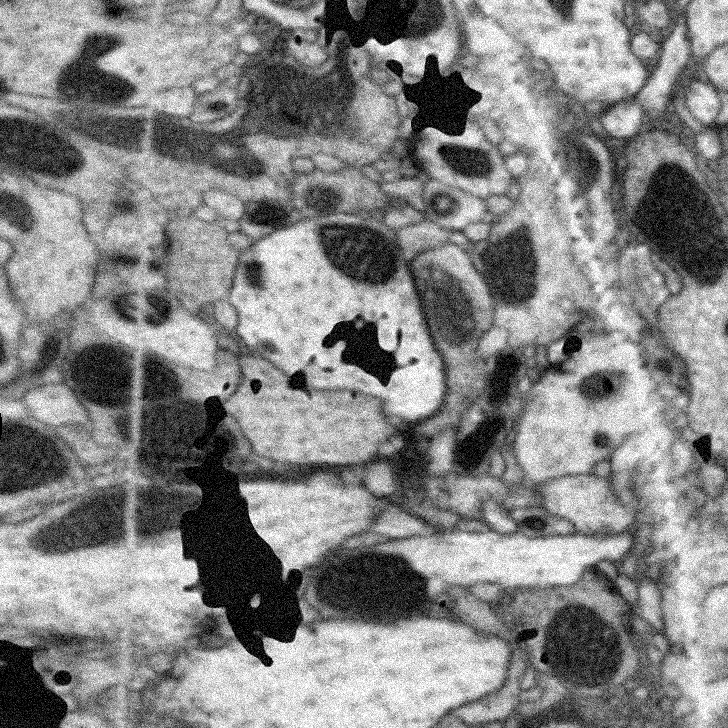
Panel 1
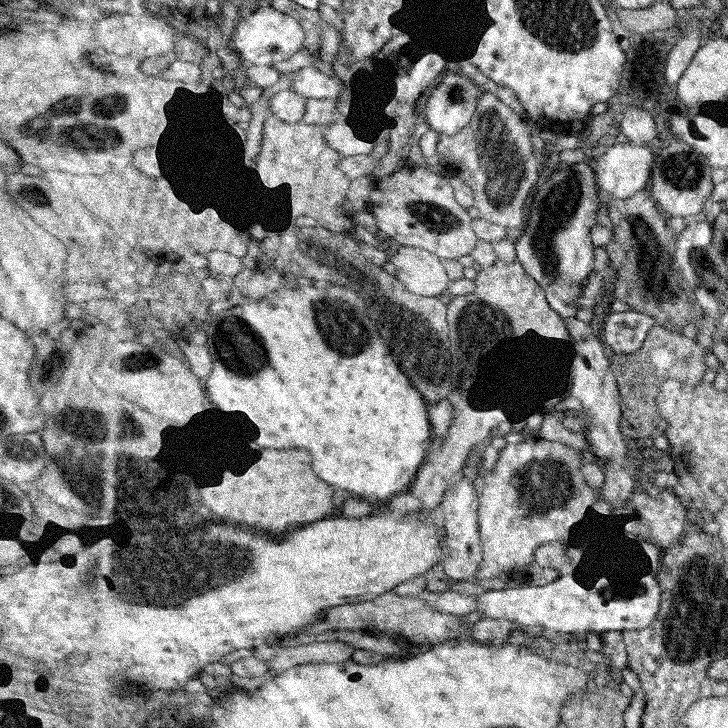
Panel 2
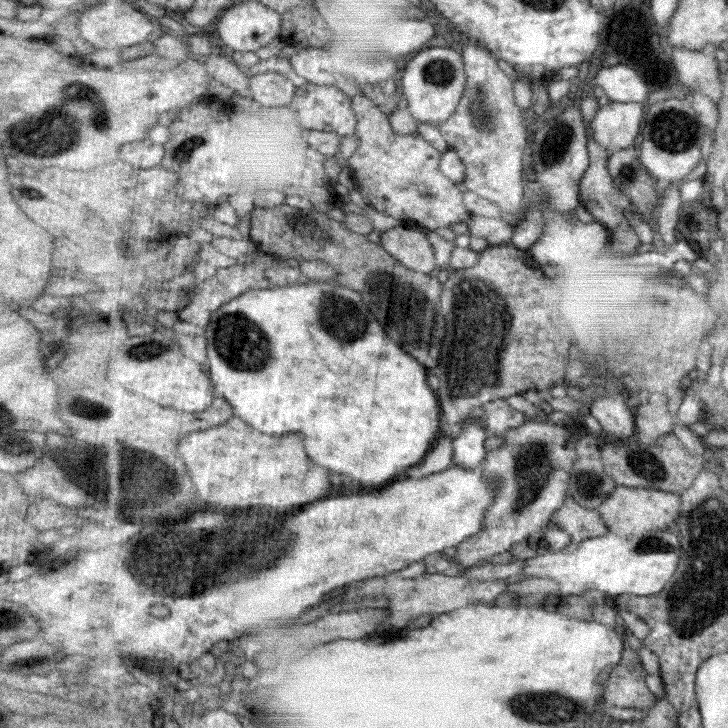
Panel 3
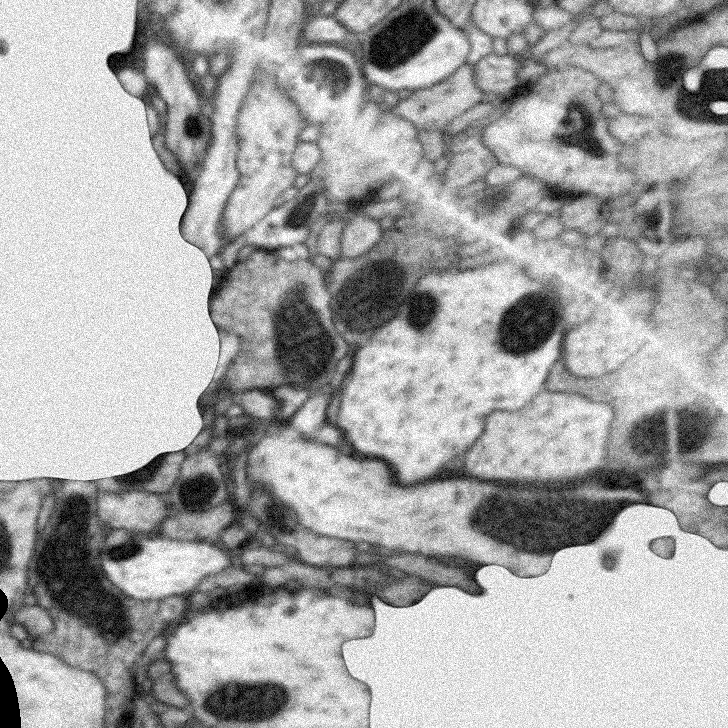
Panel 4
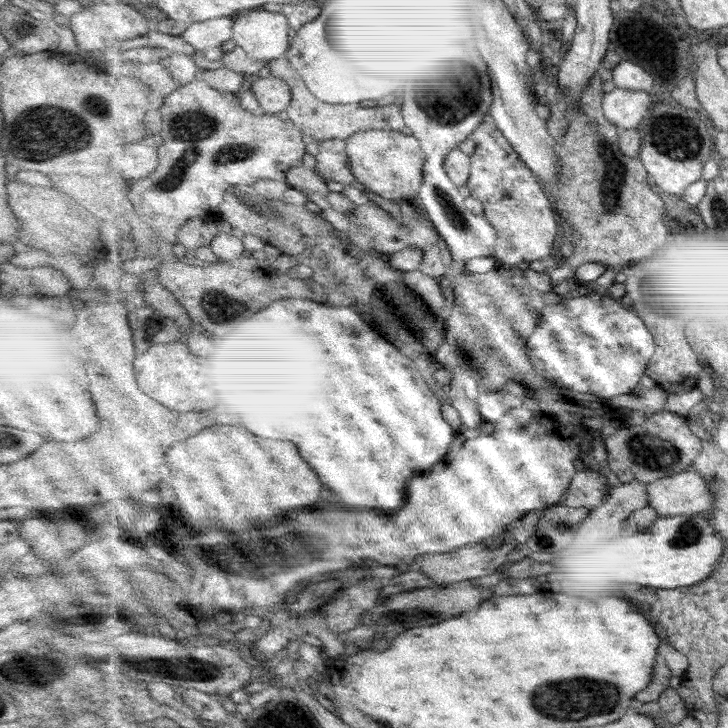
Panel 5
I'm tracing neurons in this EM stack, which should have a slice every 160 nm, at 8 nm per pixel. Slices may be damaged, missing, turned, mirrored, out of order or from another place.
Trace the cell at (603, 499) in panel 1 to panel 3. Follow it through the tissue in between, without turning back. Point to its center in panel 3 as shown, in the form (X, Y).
(624, 507)

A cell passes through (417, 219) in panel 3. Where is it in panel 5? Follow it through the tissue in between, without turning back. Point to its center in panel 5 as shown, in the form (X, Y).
(391, 163)

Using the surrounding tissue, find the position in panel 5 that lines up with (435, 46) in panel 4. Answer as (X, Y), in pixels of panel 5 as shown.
(326, 57)

